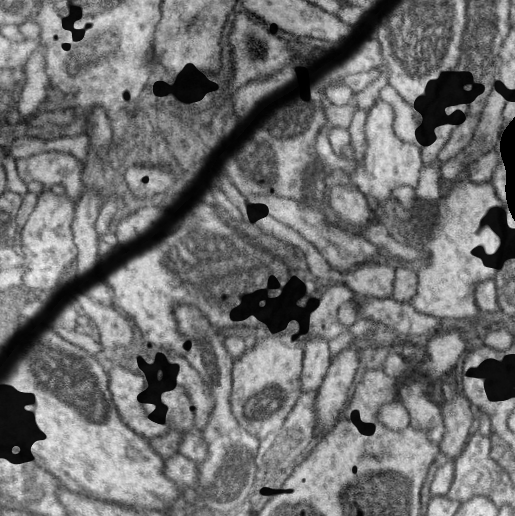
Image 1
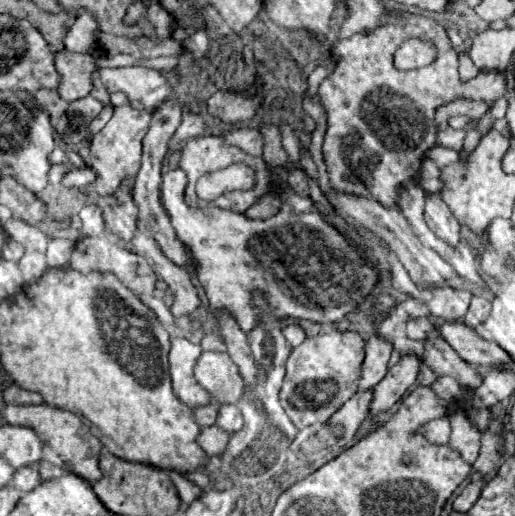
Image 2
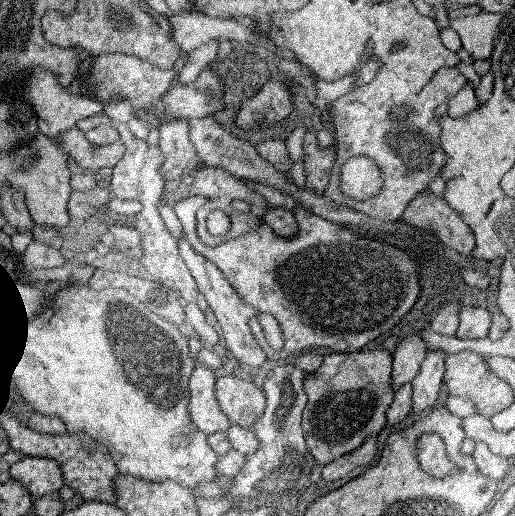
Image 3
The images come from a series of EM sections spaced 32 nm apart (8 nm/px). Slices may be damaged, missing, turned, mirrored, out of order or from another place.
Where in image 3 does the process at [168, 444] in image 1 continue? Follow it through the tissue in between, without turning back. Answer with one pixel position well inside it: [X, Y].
[221, 443]

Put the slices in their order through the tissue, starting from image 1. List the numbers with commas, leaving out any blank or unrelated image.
1, 2, 3

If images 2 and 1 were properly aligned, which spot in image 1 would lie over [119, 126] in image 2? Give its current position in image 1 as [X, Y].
[45, 215]

